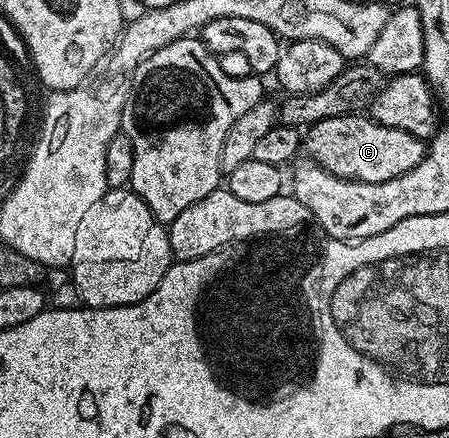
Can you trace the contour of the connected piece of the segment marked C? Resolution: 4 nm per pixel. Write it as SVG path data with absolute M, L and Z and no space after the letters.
M365 113L327 117L309 124L303 135L303 151L309 154L306 156L312 162L318 163L335 177L360 183L382 183L403 177L403 173L411 173L411 169L423 161L426 150L426 140L403 133L403 129L379 125Z

